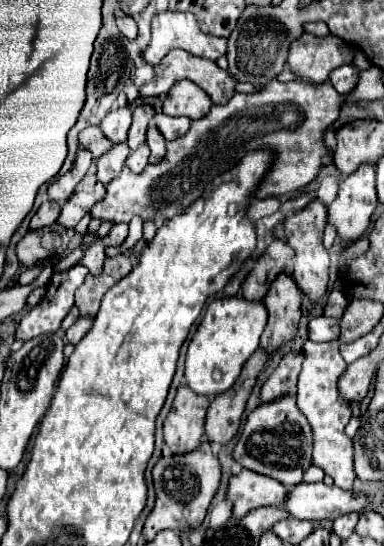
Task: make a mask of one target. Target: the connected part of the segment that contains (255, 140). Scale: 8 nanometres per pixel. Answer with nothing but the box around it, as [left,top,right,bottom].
[91,79,343,225]

